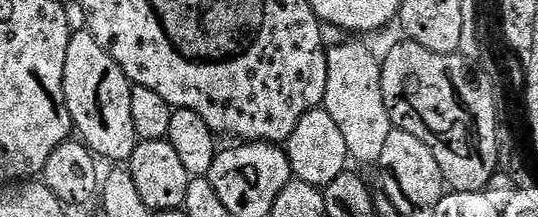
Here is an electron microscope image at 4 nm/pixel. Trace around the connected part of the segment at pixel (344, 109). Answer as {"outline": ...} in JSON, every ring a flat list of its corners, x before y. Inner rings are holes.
{"outline":[[346,40,329,47,326,53,328,80,322,106,340,129,351,159,375,165,382,156,388,137,394,131,383,96,382,65,364,44]]}

